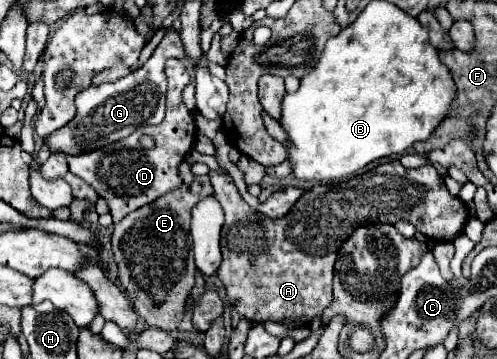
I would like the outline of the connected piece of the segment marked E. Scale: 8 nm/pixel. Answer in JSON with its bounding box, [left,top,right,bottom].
[112,175,214,331]

